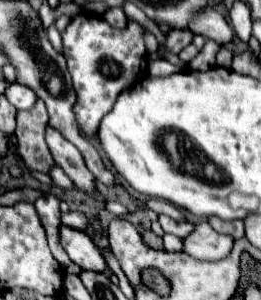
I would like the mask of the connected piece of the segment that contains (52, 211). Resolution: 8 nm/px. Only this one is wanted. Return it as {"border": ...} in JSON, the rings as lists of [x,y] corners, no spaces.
{"border":[[[45,193],[43,197],[39,197],[35,201],[35,209],[39,213],[39,219],[41,219],[43,227],[45,227],[47,241],[49,241],[53,257],[61,263],[65,274],[79,275],[82,269],[67,257],[67,253],[60,244],[59,228],[62,224],[60,220],[60,200],[53,193]]]}

